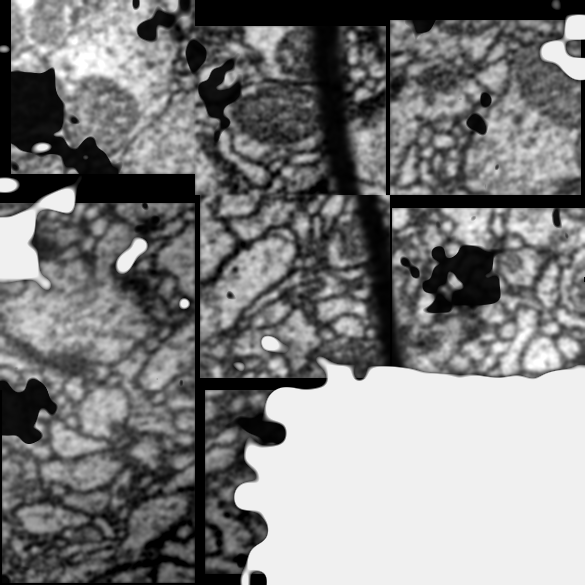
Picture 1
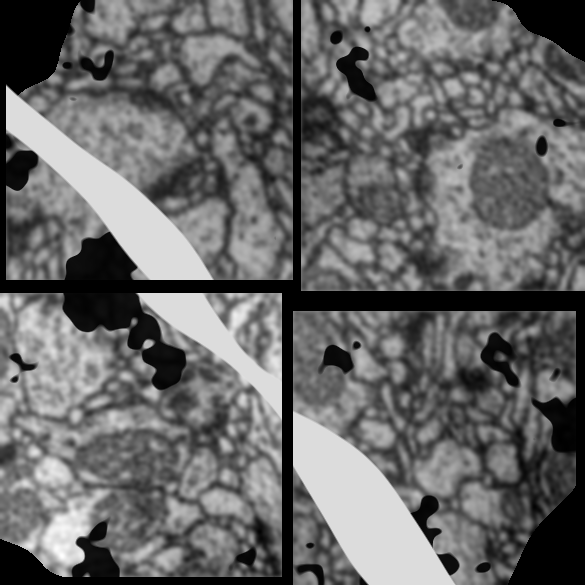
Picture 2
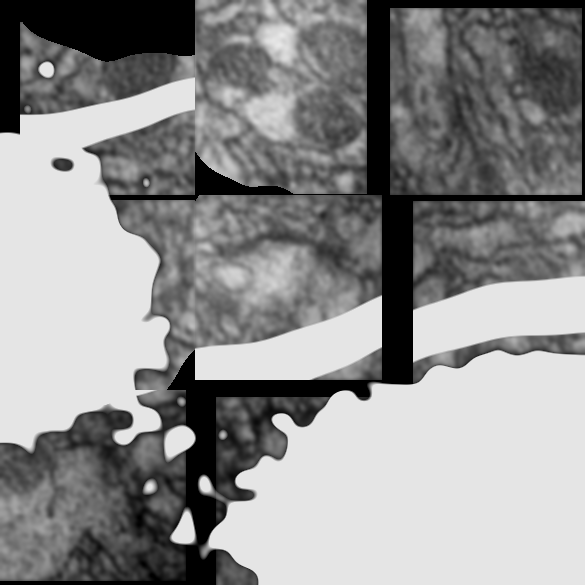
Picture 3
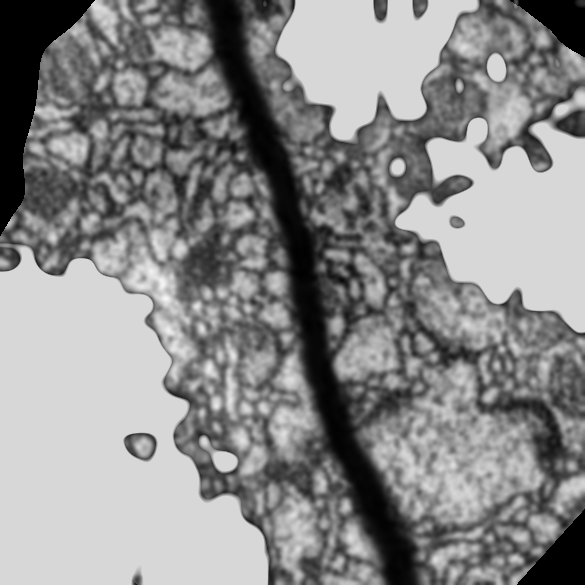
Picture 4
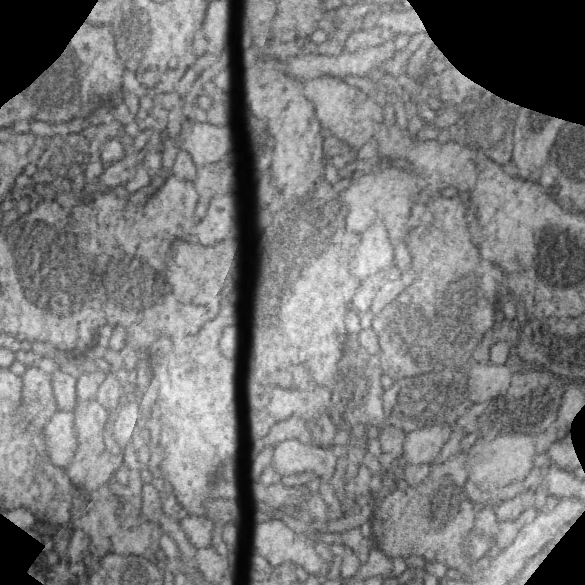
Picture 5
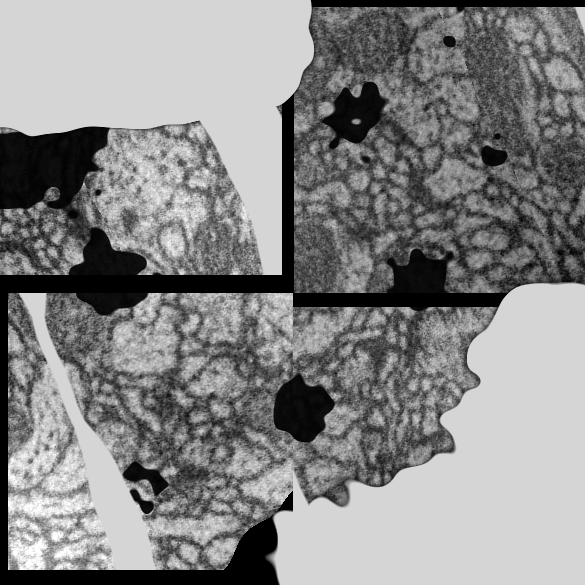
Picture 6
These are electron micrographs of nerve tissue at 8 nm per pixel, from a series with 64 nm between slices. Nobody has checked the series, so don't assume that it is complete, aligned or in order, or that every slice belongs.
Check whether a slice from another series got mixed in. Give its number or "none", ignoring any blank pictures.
none

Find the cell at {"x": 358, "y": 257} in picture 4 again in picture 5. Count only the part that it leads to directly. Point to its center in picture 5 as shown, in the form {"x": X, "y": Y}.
{"x": 373, "y": 254}

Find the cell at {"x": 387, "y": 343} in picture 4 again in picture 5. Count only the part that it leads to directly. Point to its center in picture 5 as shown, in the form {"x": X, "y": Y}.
{"x": 385, "y": 195}

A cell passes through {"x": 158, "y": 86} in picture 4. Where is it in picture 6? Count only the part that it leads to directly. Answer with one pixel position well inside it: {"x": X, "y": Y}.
{"x": 315, "y": 338}

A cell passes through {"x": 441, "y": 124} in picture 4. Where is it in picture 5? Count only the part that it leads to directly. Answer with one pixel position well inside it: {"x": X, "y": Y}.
{"x": 494, "y": 462}

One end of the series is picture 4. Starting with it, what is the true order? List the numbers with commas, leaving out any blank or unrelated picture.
4, 2, 1, 3, 6, 5

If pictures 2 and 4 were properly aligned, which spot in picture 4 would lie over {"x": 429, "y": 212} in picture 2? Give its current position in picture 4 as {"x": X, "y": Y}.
{"x": 203, "y": 322}

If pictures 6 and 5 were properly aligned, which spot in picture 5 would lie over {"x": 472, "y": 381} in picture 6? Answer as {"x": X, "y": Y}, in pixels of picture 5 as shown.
{"x": 438, "y": 485}

